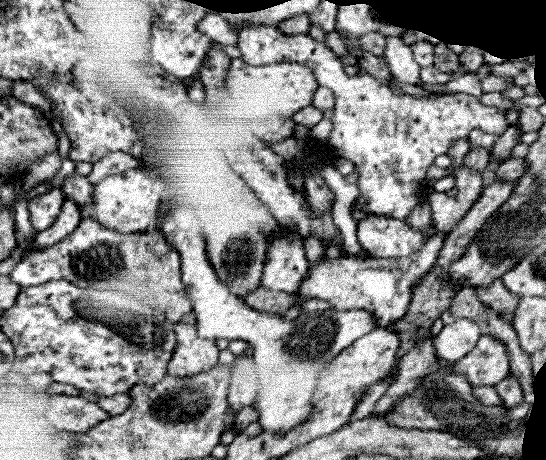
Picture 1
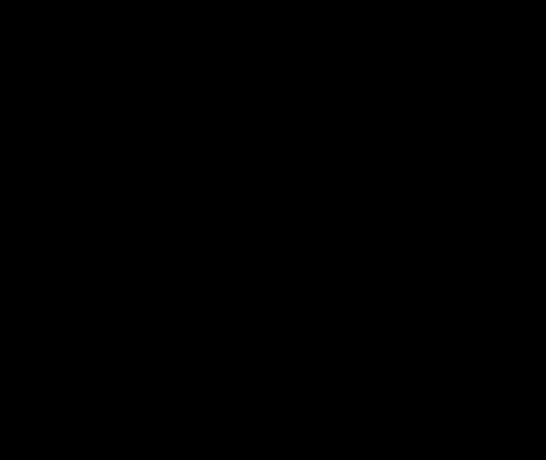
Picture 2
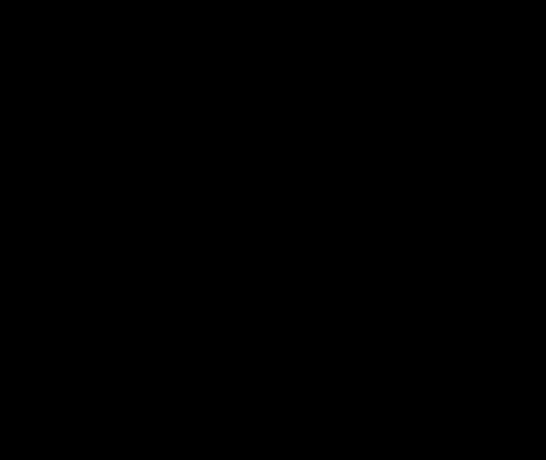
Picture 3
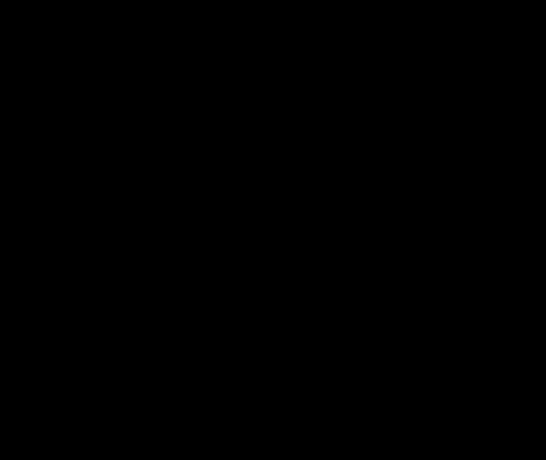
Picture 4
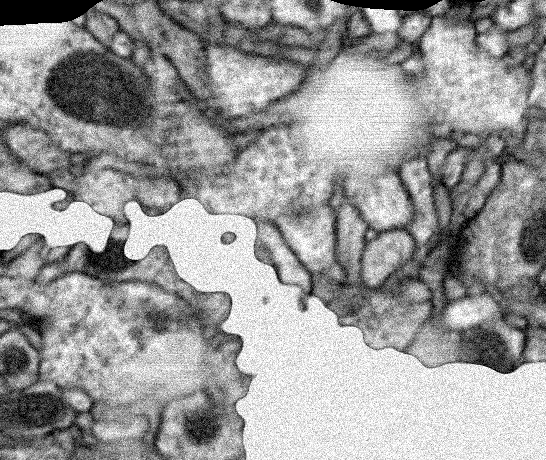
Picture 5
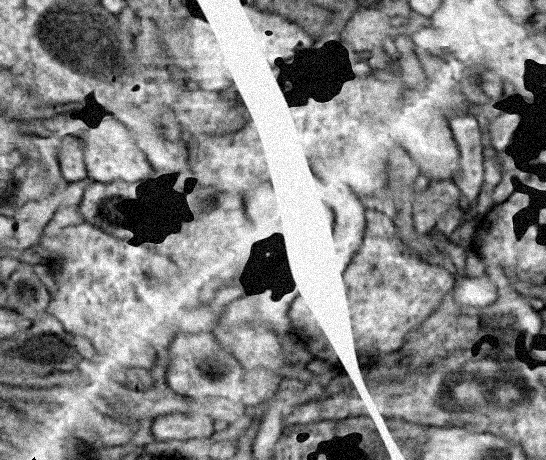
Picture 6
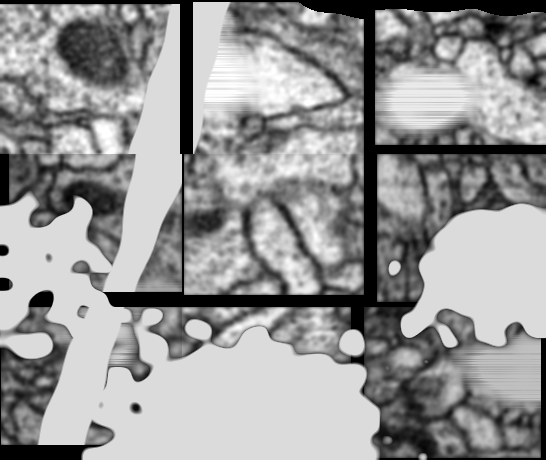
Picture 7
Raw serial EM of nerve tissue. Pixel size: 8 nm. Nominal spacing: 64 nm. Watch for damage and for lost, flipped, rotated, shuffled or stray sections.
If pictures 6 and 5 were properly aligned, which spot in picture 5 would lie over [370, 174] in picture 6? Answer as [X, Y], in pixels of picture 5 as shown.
[318, 239]

